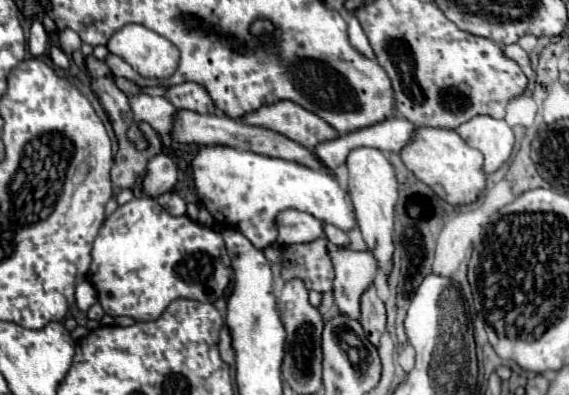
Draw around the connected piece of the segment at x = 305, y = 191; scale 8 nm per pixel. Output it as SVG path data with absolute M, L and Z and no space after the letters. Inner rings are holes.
M202 146L196 152L196 156L192 158L190 170L192 170L192 178L194 178L194 190L200 198L200 202L206 206L206 210L212 214L212 218L220 224L238 228L260 250L264 250L264 248L268 248L276 242L276 238L278 238L276 216L282 210L288 210L288 208L310 212L318 220L322 220L326 224L334 224L344 232L352 230L352 226L354 226L352 206L348 202L348 196L346 196L344 188L338 184L338 180L332 174L316 172L312 168L304 168L298 162L268 158L268 156L248 152L248 150L230 148L230 146Z

